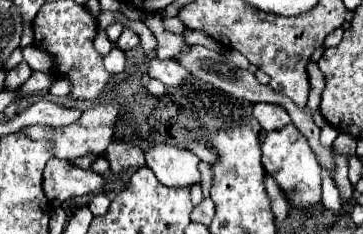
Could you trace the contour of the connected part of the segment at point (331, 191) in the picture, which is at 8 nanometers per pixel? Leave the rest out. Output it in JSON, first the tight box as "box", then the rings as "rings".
{"box":[321,166,341,215],"rings":[[[321,166],[321,189],[323,189],[323,205],[331,207],[331,211],[335,215],[341,213],[341,203],[339,203],[339,191],[333,183],[333,179],[329,177],[329,171],[325,171],[325,167]]]}

